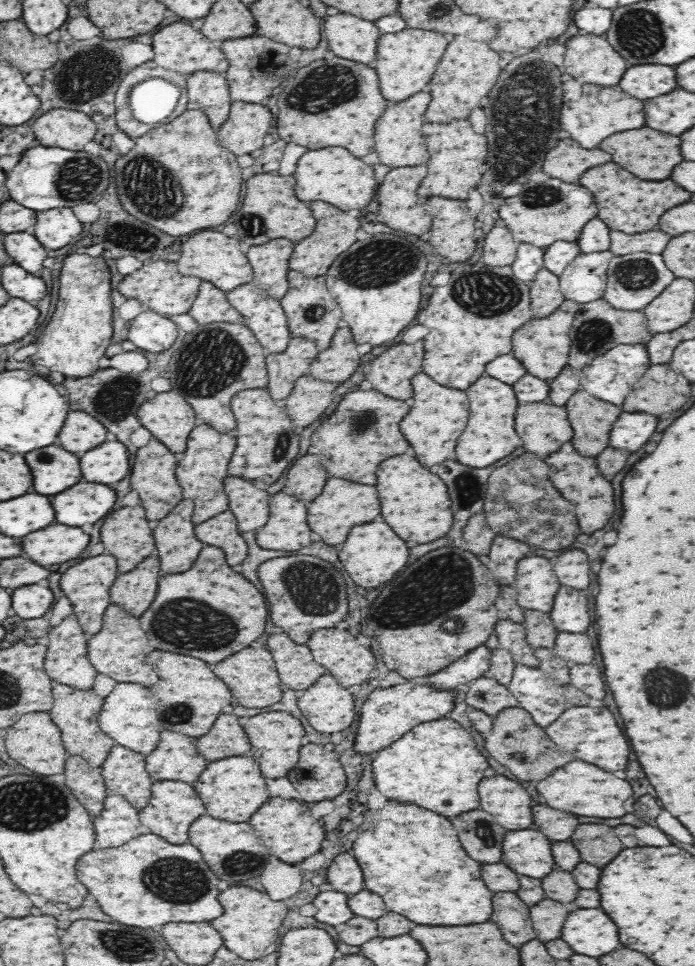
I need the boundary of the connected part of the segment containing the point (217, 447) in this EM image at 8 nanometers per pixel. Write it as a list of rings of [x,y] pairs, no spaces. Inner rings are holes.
[[[198,426],[192,429],[190,440],[188,440],[188,452],[180,461],[180,468],[176,470],[176,478],[178,484],[184,488],[184,498],[194,500],[194,512],[192,514],[192,522],[200,524],[209,518],[220,514],[221,512],[228,511],[228,495],[224,490],[224,478],[228,462],[232,458],[232,452],[236,448],[236,437],[228,434],[220,434],[216,430],[212,430],[212,426]],[[206,448],[206,450],[204,450]],[[200,472],[208,472],[210,474],[200,474]]]

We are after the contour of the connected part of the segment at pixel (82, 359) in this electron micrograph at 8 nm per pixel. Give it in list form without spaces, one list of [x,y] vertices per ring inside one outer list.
[[[83,250],[80,252],[68,252],[62,262],[59,275],[60,298],[54,316],[46,324],[42,336],[38,338],[36,346],[38,352],[31,356],[32,364],[40,364],[50,368],[52,372],[60,372],[66,377],[84,378],[94,374],[98,370],[98,360],[104,356],[110,338],[112,338],[112,288],[110,288],[110,272],[106,265],[105,257],[92,257]]]

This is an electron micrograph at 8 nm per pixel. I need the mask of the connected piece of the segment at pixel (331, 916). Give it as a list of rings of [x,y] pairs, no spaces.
[[[320,892],[314,896],[313,904],[318,909],[314,914],[318,922],[330,924],[335,928],[346,922],[353,913],[349,910],[347,896],[340,892]]]

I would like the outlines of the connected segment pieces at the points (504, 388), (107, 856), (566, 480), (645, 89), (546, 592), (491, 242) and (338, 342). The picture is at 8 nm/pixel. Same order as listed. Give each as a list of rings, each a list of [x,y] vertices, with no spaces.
[[[482,376],[466,392],[468,392],[468,400],[470,400],[470,418],[468,418],[470,424],[466,426],[466,430],[462,432],[462,436],[458,440],[456,460],[464,466],[482,469],[502,460],[504,456],[512,454],[516,448],[522,446],[514,426],[514,414],[520,403],[516,400],[512,386],[508,386],[496,378],[490,378],[490,376]]]
[[[146,832],[120,848],[92,850],[84,854],[84,858],[78,862],[78,878],[86,886],[87,892],[96,898],[100,908],[120,924],[152,928],[168,922],[208,922],[218,918],[224,910],[216,900],[220,894],[218,878],[204,864],[200,854],[193,844],[168,844],[161,836]]]
[[[566,442],[556,454],[548,456],[546,462],[550,466],[552,485],[556,486],[556,490],[560,490],[560,494],[564,497],[564,500],[576,504],[576,510],[573,510],[573,514],[576,514],[582,532],[590,534],[594,530],[604,528],[606,522],[612,518],[616,504],[614,504],[612,484],[598,472],[596,460],[580,456],[574,450],[574,446],[570,442]]]
[[[632,66],[626,70],[620,86],[638,98],[654,98],[678,88],[670,66]]]
[[[536,554],[519,560],[514,586],[518,589],[518,604],[523,609],[546,613],[552,610],[560,586],[552,561]]]
[[[496,224],[484,235],[482,258],[488,266],[511,266],[517,255],[518,242],[512,231],[503,224]]]
[[[340,328],[332,338],[326,350],[319,351],[310,365],[310,375],[314,378],[332,382],[344,382],[356,366],[360,364],[360,356],[356,352],[356,342],[348,328]]]

